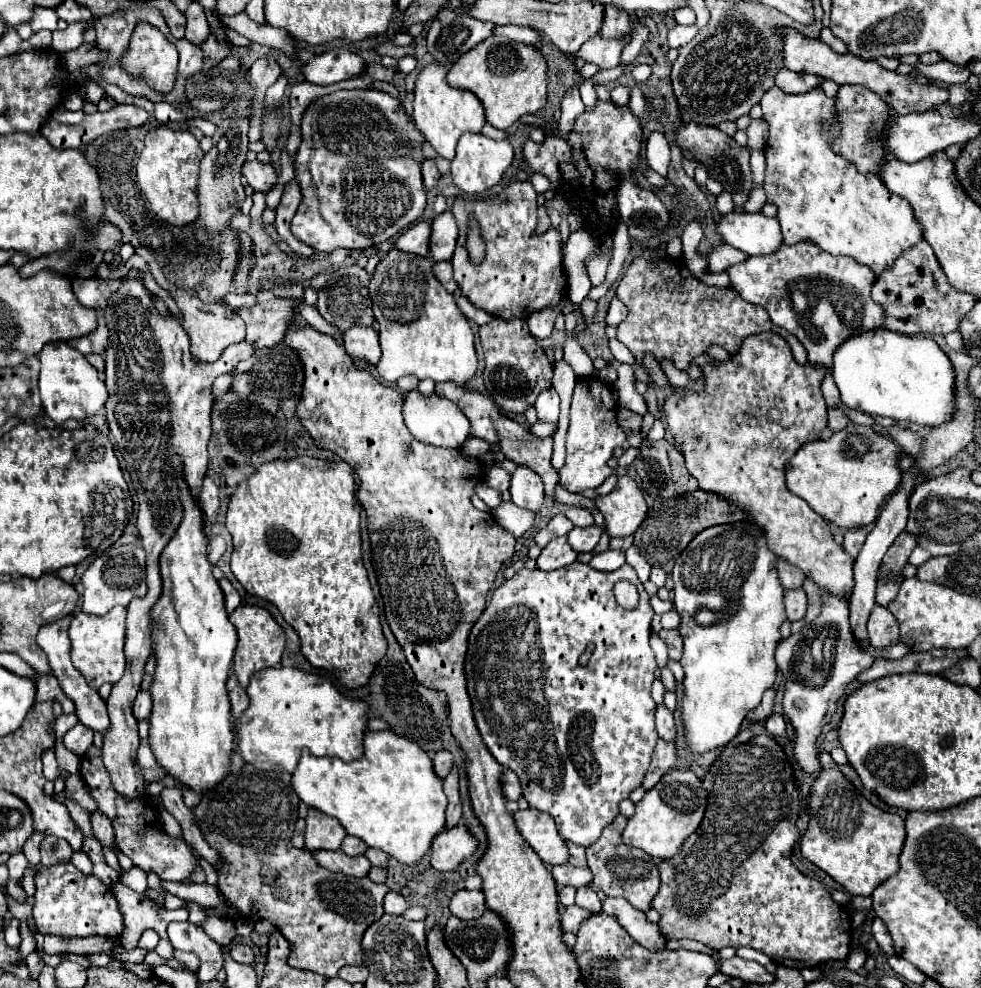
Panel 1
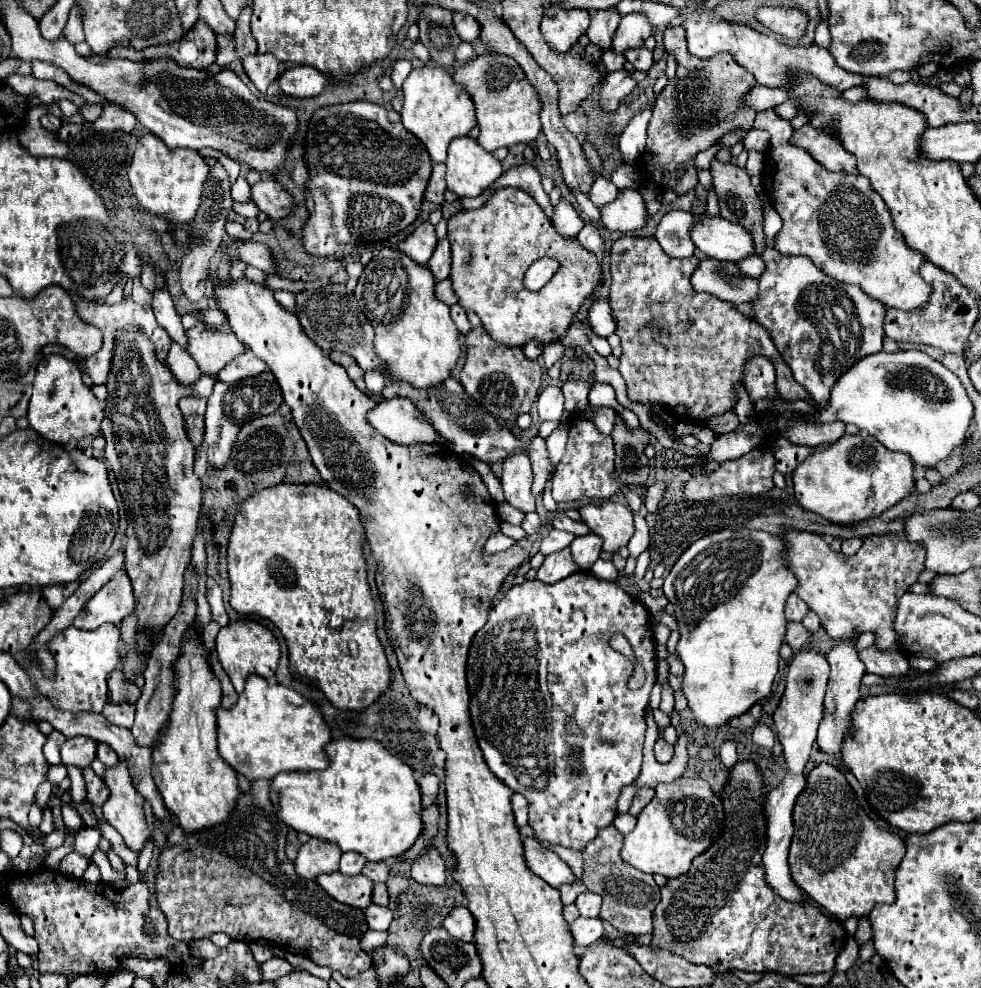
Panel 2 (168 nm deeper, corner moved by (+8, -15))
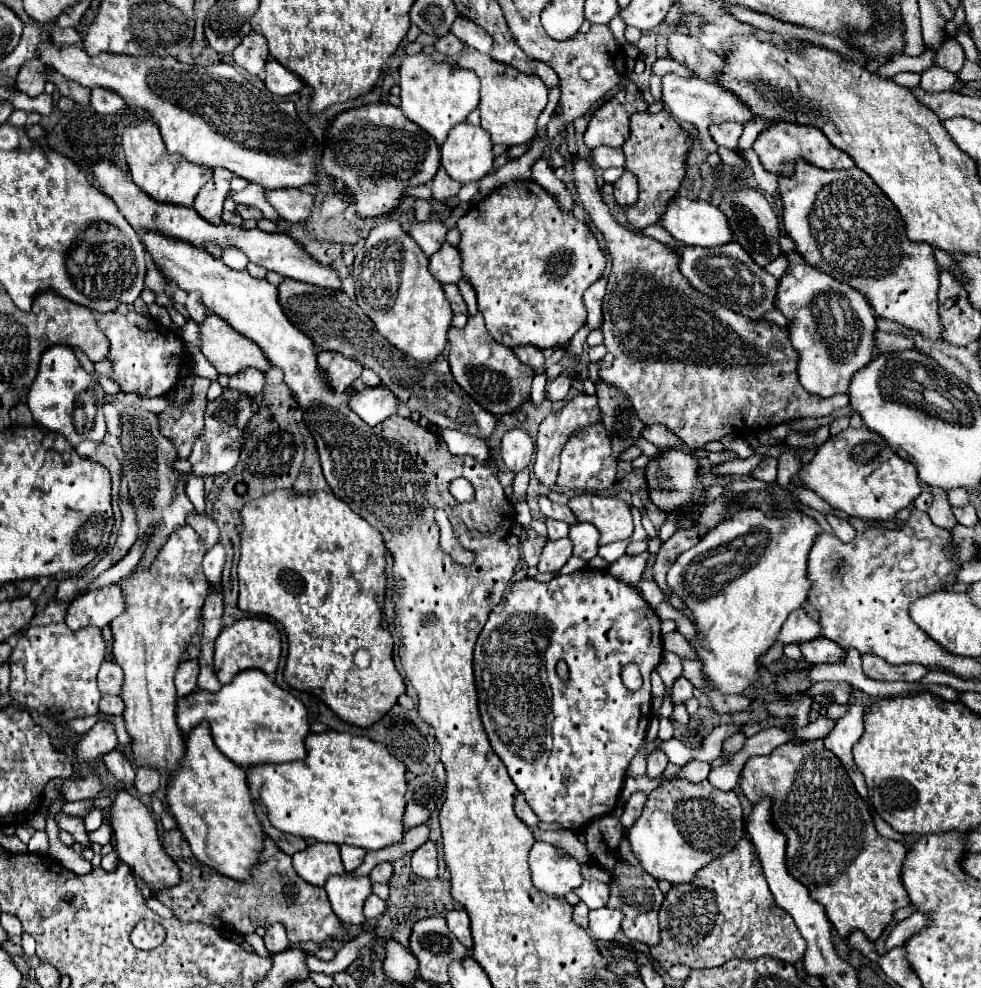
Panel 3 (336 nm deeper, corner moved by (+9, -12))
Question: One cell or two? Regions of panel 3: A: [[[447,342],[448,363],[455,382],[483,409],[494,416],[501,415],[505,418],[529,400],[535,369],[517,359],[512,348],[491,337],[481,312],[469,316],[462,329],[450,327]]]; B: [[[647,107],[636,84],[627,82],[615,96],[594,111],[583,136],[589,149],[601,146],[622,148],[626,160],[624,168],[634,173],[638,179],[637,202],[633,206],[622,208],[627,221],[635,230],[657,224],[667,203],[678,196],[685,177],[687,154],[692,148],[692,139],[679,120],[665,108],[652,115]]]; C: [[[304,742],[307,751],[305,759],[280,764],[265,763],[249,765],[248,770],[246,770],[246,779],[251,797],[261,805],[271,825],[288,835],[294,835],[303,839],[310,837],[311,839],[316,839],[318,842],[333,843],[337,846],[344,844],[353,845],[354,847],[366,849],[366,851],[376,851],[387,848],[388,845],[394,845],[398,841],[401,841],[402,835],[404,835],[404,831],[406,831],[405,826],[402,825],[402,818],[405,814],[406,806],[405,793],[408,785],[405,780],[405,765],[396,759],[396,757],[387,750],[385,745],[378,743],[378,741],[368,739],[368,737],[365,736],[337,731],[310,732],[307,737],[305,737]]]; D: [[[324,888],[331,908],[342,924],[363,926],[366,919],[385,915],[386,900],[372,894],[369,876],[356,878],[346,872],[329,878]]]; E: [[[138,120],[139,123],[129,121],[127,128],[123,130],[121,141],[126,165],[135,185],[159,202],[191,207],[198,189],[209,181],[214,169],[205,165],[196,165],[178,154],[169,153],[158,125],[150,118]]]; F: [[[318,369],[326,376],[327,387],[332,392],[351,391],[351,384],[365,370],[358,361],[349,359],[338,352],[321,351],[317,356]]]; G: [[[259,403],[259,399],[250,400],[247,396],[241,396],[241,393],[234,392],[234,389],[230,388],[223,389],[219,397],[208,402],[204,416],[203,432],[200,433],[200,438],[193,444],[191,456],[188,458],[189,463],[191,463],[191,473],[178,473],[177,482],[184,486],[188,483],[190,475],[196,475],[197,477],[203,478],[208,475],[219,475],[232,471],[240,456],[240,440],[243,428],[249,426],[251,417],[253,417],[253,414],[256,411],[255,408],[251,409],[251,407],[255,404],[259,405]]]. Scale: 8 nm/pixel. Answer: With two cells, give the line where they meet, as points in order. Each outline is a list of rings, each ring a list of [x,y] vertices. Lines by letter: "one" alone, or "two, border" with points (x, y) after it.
A: one
B: two, border (646, 111), (638, 110), (629, 118), (629, 136), (621, 145), (622, 147)
C: one
D: two, border (372, 894), (363, 903), (363, 913), (366, 918)
E: one
F: one
G: one

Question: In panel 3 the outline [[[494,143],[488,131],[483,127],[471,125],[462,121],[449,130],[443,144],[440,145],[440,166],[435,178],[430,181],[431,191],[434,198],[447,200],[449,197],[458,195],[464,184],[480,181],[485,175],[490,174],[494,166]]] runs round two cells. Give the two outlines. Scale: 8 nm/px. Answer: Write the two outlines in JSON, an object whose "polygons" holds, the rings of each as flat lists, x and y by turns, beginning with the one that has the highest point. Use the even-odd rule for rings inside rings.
{"polygons":[[[462,121,449,130,440,145,440,166,456,181,478,182,493,169,493,146,488,131]],[[439,166,435,178,430,181,431,191,433,191,434,198,440,198,440,200,447,200,449,197,458,195,460,189,463,188,464,183,456,181,449,177,444,167]]]}

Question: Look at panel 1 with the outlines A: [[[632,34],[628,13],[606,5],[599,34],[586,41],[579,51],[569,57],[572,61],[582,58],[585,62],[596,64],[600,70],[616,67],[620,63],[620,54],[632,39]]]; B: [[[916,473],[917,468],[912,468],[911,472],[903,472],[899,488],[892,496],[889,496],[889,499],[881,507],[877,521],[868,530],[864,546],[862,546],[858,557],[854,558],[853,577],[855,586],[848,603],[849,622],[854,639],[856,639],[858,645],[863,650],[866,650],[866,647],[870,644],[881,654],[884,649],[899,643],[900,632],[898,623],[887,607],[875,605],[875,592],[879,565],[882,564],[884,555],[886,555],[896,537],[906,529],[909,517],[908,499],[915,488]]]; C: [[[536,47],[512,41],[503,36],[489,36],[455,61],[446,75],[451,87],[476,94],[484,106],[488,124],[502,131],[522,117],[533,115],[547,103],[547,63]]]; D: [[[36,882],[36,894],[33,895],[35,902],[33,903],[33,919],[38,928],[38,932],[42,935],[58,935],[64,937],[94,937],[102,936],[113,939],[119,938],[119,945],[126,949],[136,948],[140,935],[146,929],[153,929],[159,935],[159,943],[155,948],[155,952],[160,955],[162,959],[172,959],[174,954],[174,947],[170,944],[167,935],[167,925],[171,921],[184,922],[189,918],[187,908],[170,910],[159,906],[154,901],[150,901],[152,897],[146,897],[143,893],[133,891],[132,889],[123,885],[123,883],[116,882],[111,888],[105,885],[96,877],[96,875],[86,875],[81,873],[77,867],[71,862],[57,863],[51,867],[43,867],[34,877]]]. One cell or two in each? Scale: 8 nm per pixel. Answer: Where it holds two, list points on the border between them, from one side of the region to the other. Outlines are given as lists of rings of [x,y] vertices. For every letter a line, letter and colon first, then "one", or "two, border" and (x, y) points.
A: two, border (631, 30), (624, 35), (608, 38), (599, 34)
B: two, border (875, 605), (866, 624), (869, 643)
C: one
D: two, border (111, 888), (123, 921), (123, 929), (119, 937)

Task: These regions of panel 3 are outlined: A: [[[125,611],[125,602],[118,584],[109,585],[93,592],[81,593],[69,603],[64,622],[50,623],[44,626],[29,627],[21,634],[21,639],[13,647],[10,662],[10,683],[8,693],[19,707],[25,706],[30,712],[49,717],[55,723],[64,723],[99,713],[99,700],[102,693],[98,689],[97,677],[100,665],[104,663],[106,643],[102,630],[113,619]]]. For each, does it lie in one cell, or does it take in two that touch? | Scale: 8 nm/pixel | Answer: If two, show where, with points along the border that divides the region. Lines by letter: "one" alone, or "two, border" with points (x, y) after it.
A: two, border (64, 621), (72, 630), (89, 626), (100, 629)

